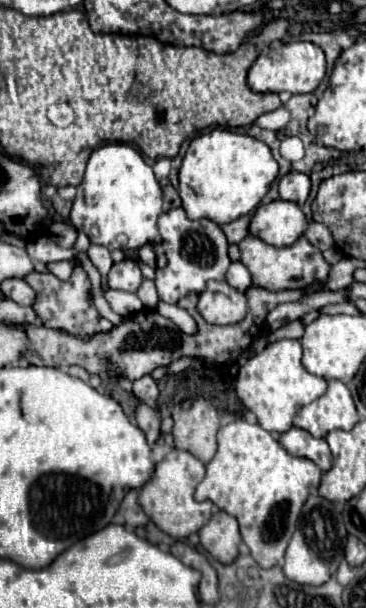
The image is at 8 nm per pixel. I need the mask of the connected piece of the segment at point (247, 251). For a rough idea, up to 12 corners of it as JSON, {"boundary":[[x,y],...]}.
{"boundary":[[303,236],[285,248],[239,242],[253,284],[267,290],[327,282],[329,264]]}

